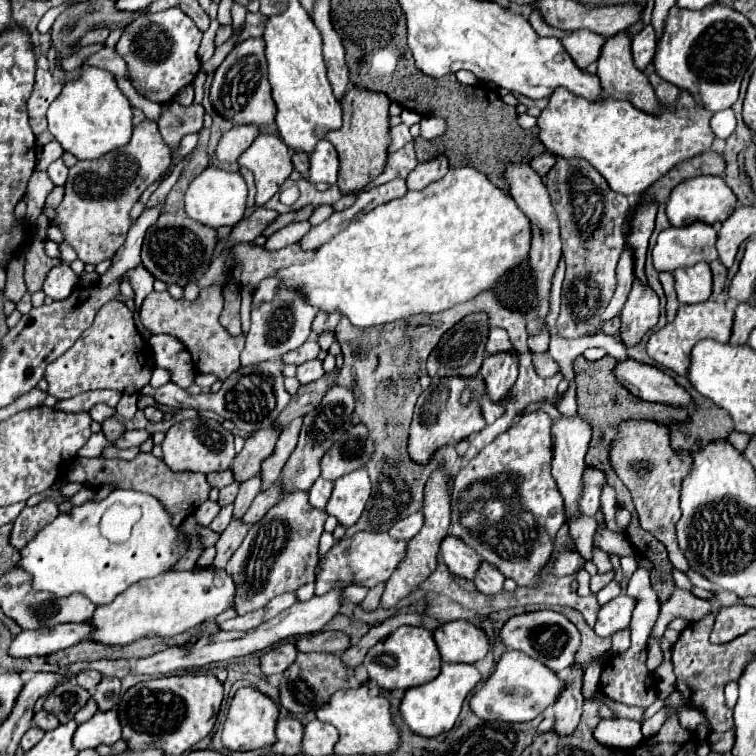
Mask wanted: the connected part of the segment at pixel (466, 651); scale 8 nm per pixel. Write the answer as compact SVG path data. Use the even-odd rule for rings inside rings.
M466 620L442 624L434 630L442 662L466 662L474 664L490 652L490 642L480 626Z

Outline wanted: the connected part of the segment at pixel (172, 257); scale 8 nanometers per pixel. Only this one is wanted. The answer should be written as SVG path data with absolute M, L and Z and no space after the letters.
M200 128L198 132L198 144L192 150L190 160L186 162L178 182L174 184L174 188L170 190L164 208L160 210L160 216L156 220L156 224L152 228L148 228L146 236L144 236L144 248L142 248L142 266L158 280L166 282L166 284L178 284L184 286L192 280L200 280L204 276L204 272L208 270L210 262L212 262L212 252L214 246L218 242L216 238L216 230L206 228L202 224L198 224L196 220L190 220L184 212L184 192L188 188L188 184L210 164L206 146L210 140L210 128Z

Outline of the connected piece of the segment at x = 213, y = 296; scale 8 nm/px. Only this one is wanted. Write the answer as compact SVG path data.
M212 284L200 290L200 296L194 302L186 302L184 298L174 300L168 292L150 292L140 308L140 318L144 328L150 334L168 334L184 344L190 352L194 368L202 374L216 374L220 380L226 380L236 368L240 368L240 352L244 348L244 336L232 338L218 322L222 312L222 286Z

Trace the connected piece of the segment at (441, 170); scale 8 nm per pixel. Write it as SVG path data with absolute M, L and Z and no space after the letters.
M436 156L434 160L430 162L422 162L418 164L410 176L406 178L408 182L408 190L420 190L420 188L426 188L428 184L444 178L448 172L448 160L446 156Z

